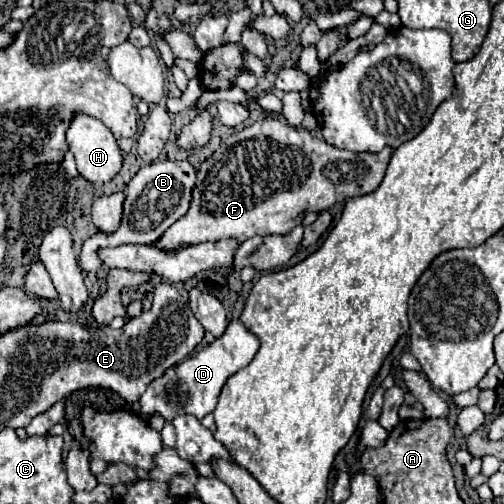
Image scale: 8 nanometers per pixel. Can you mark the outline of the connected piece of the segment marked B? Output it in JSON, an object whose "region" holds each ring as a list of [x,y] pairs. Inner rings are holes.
{"region":[[[158,160],[142,170],[136,172],[136,176],[128,182],[124,188],[126,202],[124,202],[124,216],[122,224],[112,234],[94,234],[90,236],[82,250],[80,250],[80,268],[86,272],[96,272],[102,262],[96,256],[96,250],[102,246],[118,246],[118,244],[152,244],[156,242],[166,228],[170,228],[176,220],[180,220],[192,200],[192,188],[196,184],[196,168],[188,160]]]}

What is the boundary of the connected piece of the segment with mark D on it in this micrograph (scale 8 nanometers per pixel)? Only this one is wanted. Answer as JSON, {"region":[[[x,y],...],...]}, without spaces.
{"region":[[[238,320],[230,322],[224,334],[218,336],[212,344],[204,346],[184,362],[168,368],[164,376],[152,380],[152,384],[148,384],[146,392],[140,396],[140,406],[142,406],[140,412],[160,414],[166,422],[172,422],[176,414],[192,414],[198,420],[202,420],[206,414],[210,414],[216,408],[220,388],[224,386],[224,382],[234,372],[250,364],[250,360],[258,352],[258,346],[260,342],[252,332],[248,332]]]}

